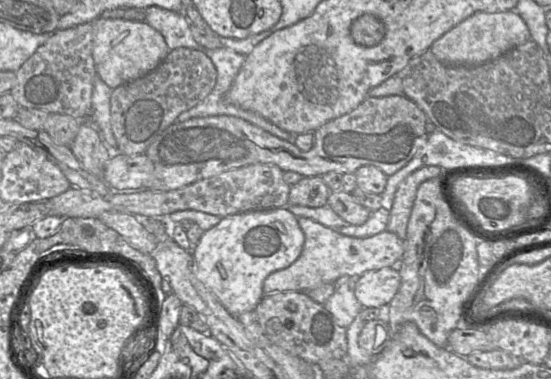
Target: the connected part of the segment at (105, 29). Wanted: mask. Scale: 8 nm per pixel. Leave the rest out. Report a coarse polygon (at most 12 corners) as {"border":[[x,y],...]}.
{"border":[[95,19],[92,56],[111,89],[169,51],[146,21]]}

